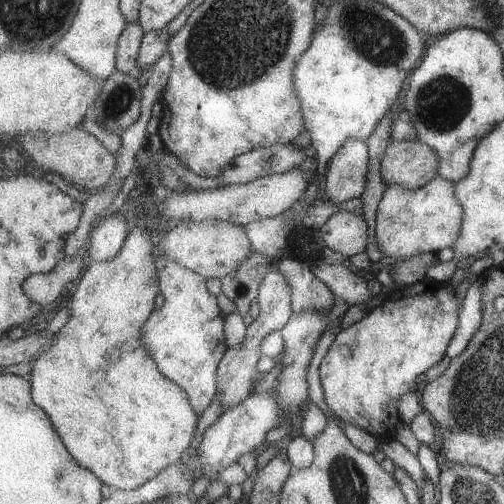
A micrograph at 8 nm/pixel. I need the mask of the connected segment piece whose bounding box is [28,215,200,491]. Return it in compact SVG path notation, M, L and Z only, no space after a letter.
M147 215L145 227L134 226L131 228L127 238L128 242L121 250L120 256L115 258L115 261L107 263L90 262L87 265L71 302L67 303L70 311L68 322L54 336L52 344L46 351L32 364L32 372L28 376L32 383L33 401L51 416L57 431L61 436L65 436L65 440L67 440L65 444L69 446L71 455L80 463L80 466L97 474L105 485L110 485L123 491L139 489L148 481L151 481L157 474L160 474L165 468L185 458L195 432L197 432L197 423L200 418L191 407L187 392L179 384L176 384L161 373L157 362L151 358L148 348L143 343L143 328L156 310L155 300L157 300L157 294L161 293L158 271L155 262L153 263L153 256L151 256L153 247L156 245L153 236L156 229L157 227L153 225L152 219Z

